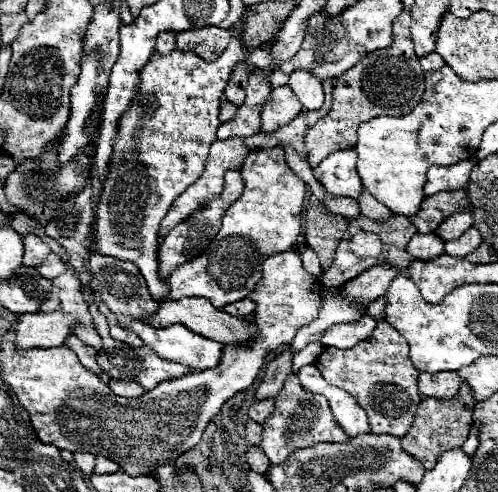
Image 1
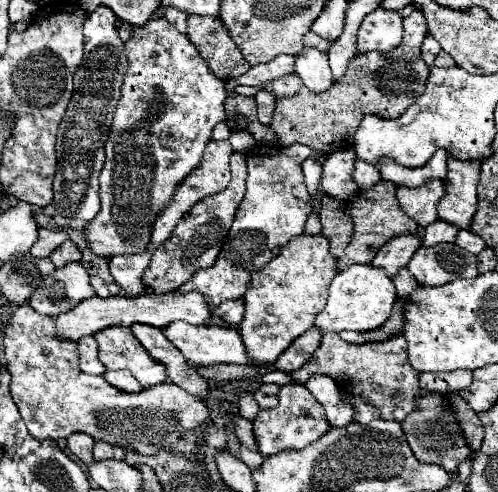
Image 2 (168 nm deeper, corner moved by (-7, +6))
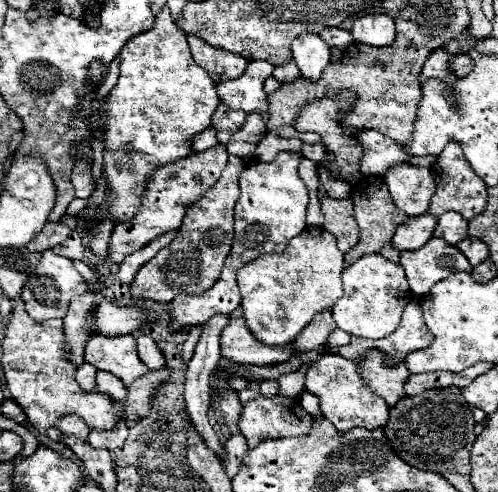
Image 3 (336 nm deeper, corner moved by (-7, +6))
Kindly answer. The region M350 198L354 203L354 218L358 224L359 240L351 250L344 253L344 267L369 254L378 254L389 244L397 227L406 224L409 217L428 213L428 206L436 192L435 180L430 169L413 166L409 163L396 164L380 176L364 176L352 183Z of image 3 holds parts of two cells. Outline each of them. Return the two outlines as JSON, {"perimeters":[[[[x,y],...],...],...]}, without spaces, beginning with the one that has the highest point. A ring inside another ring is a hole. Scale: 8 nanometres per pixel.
{"perimeters":[[[[409,163],[396,164],[382,176],[393,203],[407,216],[418,217],[428,213],[428,206],[436,192],[430,169]]],[[[364,176],[363,179],[354,181],[352,187],[350,198],[354,203],[354,218],[358,224],[360,236],[355,246],[344,253],[344,267],[351,266],[365,255],[378,254],[385,244],[391,242],[397,227],[406,224],[410,217],[393,203],[384,178]]]]}

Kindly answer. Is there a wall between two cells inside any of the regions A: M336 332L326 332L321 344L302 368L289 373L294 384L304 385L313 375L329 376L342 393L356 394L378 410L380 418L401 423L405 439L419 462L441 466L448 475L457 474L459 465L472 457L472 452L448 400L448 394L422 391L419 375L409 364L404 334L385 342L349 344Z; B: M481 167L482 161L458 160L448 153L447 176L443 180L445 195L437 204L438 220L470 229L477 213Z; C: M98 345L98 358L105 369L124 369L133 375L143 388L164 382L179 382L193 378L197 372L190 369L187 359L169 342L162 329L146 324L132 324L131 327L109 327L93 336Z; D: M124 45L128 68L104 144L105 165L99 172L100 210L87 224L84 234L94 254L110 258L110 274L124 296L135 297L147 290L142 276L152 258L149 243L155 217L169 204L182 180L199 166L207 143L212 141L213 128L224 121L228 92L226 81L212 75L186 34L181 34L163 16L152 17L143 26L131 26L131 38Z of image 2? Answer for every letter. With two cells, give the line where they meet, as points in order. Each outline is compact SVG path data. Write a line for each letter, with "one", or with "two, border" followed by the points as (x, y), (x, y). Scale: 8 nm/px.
A: two, border (422, 391), (415, 400), (414, 407), (401, 423)
B: one
C: two, border (130, 327), (130, 331), (140, 345), (165, 367), (168, 379)
D: two, border (149, 249), (129, 254), (115, 254), (110, 259)

